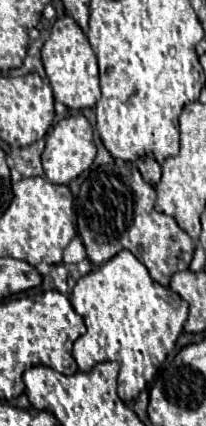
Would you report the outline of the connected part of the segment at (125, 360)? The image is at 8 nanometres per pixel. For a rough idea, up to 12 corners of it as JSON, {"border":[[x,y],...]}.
{"border":[[130,250],[76,282],[88,372],[118,362],[132,402],[174,350],[188,302]]}

